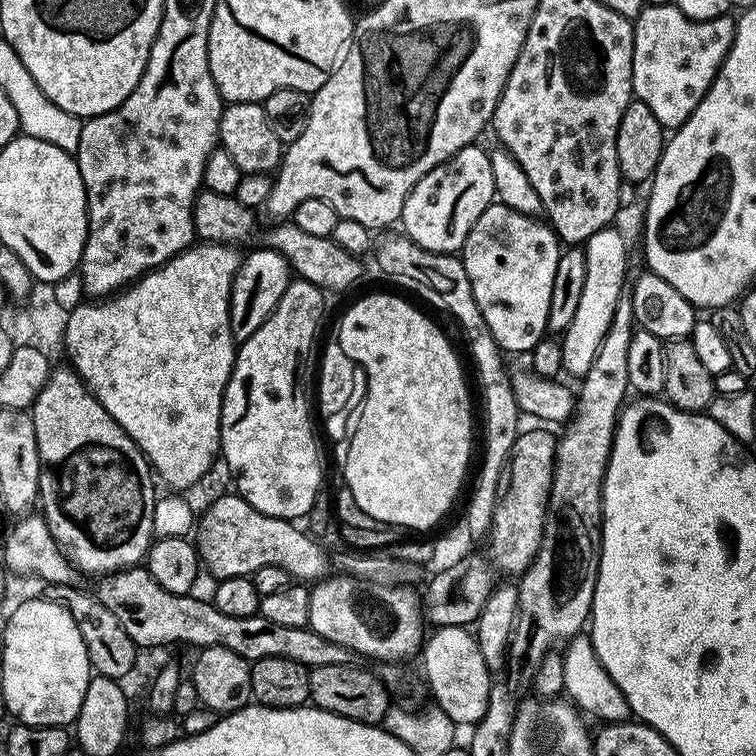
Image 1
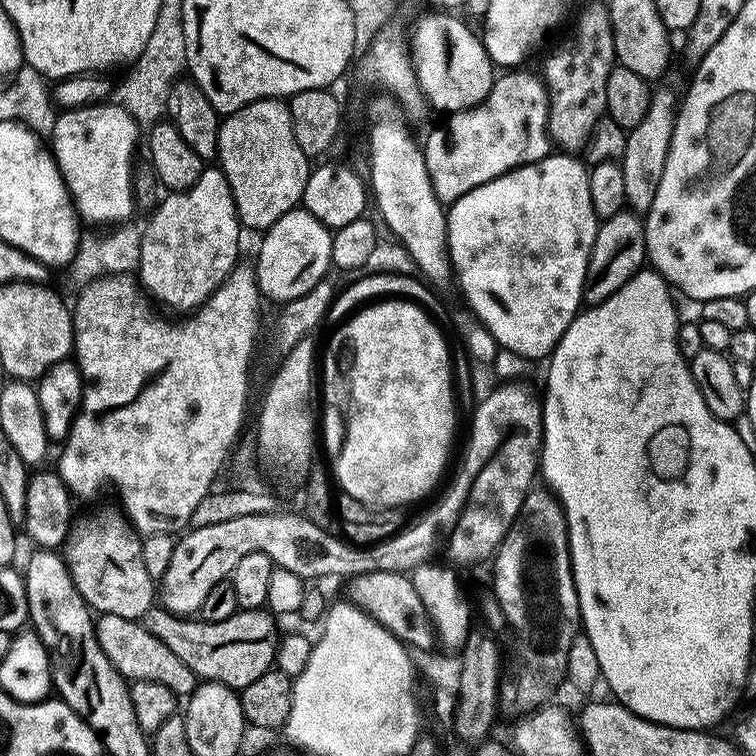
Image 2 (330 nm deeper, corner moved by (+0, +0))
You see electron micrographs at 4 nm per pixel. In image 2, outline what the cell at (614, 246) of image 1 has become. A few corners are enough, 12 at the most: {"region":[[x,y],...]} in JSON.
{"region":[[653,91],[628,132],[624,203],[647,214],[674,134],[678,96]]}

